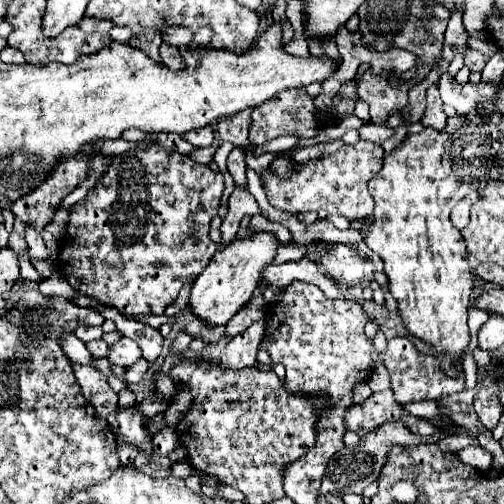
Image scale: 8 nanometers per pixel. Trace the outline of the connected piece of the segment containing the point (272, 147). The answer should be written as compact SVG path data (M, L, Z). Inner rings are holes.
M282 135L278 139L272 139L270 143L258 145L258 153L264 153L264 151L288 151L288 149L294 149L296 145L298 145L296 135Z

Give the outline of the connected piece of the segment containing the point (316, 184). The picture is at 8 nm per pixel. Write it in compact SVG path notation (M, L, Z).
M358 141L356 145L344 145L338 149L338 153L324 155L320 159L312 159L308 163L302 163L300 167L294 167L290 177L276 177L270 169L264 169L260 179L268 195L268 203L276 209L290 211L290 213L304 213L304 211L320 211L326 209L328 213L338 213L344 215L348 221L358 221L364 217L370 217L374 211L374 199L368 193L368 181L378 175L384 163L384 149L372 141Z

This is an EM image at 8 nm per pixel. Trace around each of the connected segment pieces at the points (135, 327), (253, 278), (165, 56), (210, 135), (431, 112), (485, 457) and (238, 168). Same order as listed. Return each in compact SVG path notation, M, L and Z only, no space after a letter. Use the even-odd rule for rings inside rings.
M76 295L74 303L82 305L82 307L96 309L106 319L112 319L116 323L118 333L122 337L130 337L130 339L134 339L140 345L142 357L148 359L148 363L154 363L154 359L158 359L158 355L162 351L162 335L160 335L158 329L154 329L154 327L150 327L146 323L138 323L134 319L126 319L118 311L114 311L112 307L102 305L102 303L98 303L98 301L90 299L90 297L84 297L84 295Z
M260 231L254 233L252 239L236 239L230 247L224 247L222 255L214 255L210 265L196 277L190 293L190 311L208 327L226 325L250 301L260 283L260 269L272 263L278 245L280 243L274 235Z
M162 43L162 47L160 47L160 57L162 57L162 61L170 67L170 69L182 69L184 67L184 63L182 63L182 55L180 55L180 51L176 49L176 47L168 47L168 45L164 45Z
M202 127L198 131L188 131L186 135L182 135L182 139L194 147L210 147L214 141L214 131L212 127Z
M434 85L428 87L426 101L428 101L428 105L424 109L424 115L422 115L420 123L424 127L432 127L436 131L444 131L444 127L446 127L446 113L442 111L442 99L440 99L440 93L438 93L438 89Z
M480 445L478 447L466 447L466 449L458 451L456 455L462 459L462 463L466 463L478 471L490 471L492 469L492 453Z
M236 147L230 157L228 157L228 173L234 179L236 187L246 187L246 161L244 161L244 151L242 147Z

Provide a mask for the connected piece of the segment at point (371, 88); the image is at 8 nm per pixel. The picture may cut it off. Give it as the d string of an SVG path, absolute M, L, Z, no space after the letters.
M366 69L360 77L356 77L356 93L370 105L370 117L374 125L384 125L392 113L400 113L408 103L410 85L392 87L384 79L386 73L374 75L372 69Z

